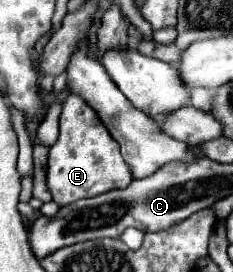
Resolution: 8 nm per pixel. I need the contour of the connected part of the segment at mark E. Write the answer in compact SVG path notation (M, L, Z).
M68 95L60 113L60 135L48 151L46 185L52 199L64 207L78 199L96 197L112 189L124 189L132 181L132 171L120 155L120 145L110 137L98 115L76 95Z

